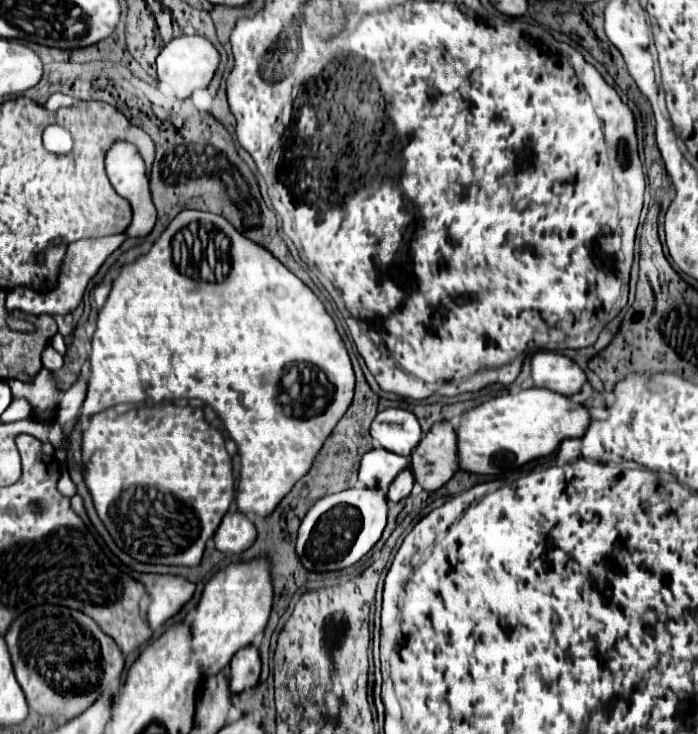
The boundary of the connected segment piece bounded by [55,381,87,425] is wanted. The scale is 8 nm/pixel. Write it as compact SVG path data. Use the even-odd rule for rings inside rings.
M75 381L75 385L69 391L63 393L59 409L57 409L57 415L55 415L55 419L57 419L59 425L65 425L65 423L69 423L69 421L75 419L81 403L85 399L85 391L87 391L85 383L83 381Z

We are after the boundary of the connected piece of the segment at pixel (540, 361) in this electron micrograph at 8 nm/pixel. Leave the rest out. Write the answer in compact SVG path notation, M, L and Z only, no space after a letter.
M539 351L531 357L531 379L535 387L545 387L561 395L575 395L587 381L575 361L553 351Z

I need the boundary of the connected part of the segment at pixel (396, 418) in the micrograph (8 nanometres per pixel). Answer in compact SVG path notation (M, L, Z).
M389 407L375 415L371 429L371 437L383 449L409 457L411 451L421 441L421 425L417 417L401 407Z

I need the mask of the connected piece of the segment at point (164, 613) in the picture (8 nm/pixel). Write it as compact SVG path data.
M143 575L141 581L151 597L147 607L147 623L151 631L157 631L167 619L177 615L195 591L193 583L173 575Z

